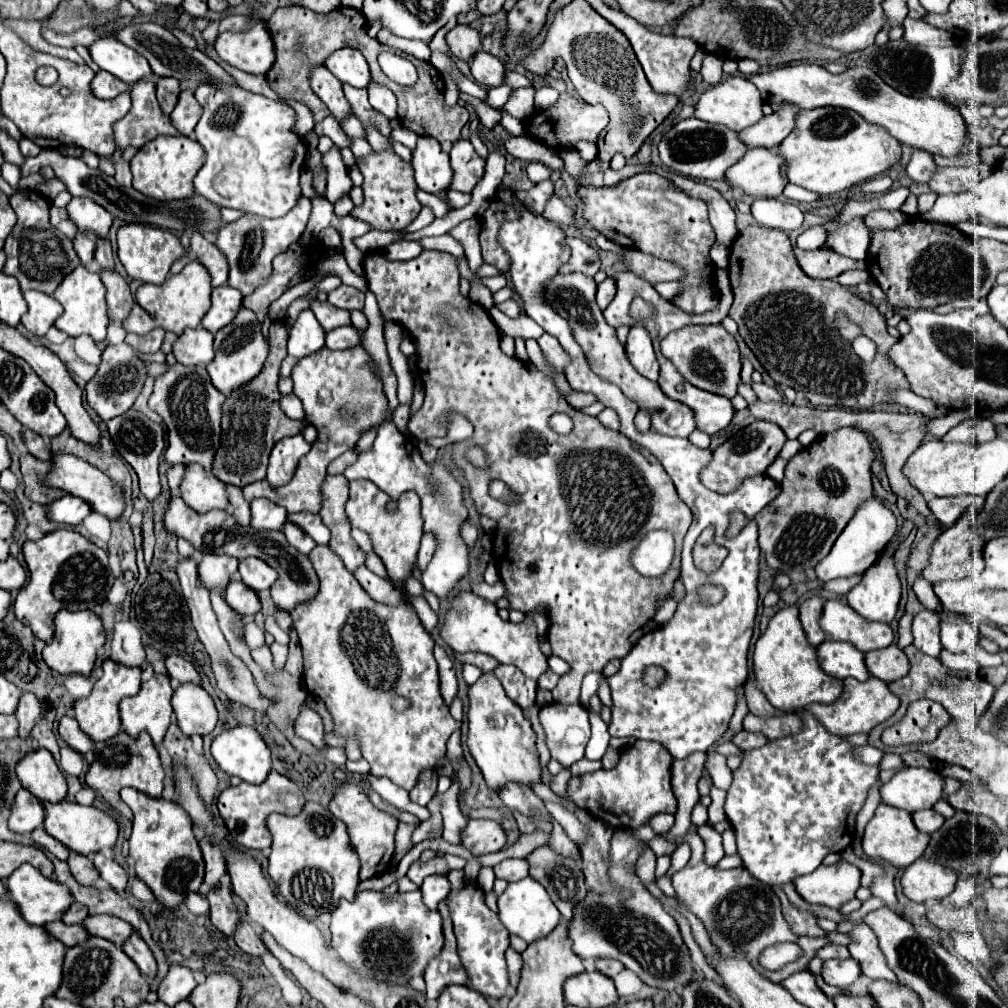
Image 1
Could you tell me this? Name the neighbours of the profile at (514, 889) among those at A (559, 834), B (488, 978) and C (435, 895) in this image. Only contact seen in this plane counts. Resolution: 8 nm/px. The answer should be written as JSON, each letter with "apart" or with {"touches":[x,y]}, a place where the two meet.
{"A":"apart","B":{"touches":[503,924]},"C":"apart"}

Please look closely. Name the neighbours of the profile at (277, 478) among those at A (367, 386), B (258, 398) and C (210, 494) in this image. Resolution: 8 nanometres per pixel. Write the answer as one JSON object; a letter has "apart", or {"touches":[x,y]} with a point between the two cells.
{"A":{"touches":[292,476]},"B":{"touches":[281,439]},"C":"apart"}

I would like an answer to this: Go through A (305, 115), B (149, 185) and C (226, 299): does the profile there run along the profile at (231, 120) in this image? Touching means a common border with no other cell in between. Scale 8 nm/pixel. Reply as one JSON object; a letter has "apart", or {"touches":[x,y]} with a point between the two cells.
{"A":{"touches":[295,118]},"B":{"touches":[201,161]},"C":"apart"}

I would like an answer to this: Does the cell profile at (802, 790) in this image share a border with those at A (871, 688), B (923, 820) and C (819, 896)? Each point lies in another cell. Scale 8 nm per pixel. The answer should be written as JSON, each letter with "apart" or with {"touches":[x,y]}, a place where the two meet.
{"A":{"touches":[823,725]},"B":"apart","C":{"touches":[807,873]}}

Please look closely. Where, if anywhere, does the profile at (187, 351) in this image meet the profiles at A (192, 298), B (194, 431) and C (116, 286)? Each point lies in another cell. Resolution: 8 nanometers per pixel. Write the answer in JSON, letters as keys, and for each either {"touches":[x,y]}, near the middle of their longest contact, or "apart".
{"A":{"touches":[189,327]},"B":{"touches":[190,365]},"C":"apart"}

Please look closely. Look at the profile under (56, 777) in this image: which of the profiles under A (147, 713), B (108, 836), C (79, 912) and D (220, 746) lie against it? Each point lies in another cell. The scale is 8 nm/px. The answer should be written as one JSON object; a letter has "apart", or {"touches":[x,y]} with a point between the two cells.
{"A":"apart","B":{"touches":[53,802]},"C":"apart","D":"apart"}

